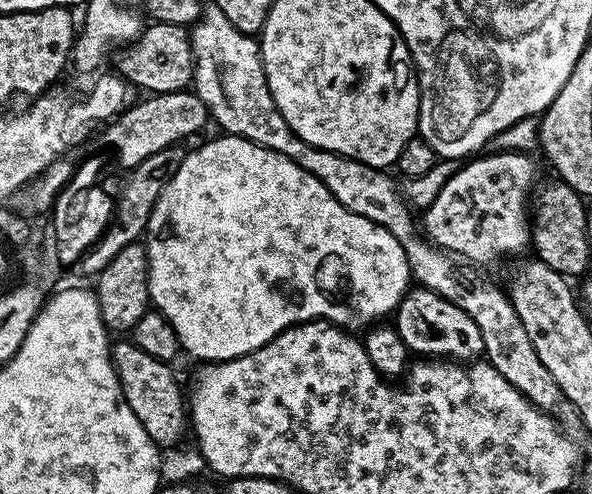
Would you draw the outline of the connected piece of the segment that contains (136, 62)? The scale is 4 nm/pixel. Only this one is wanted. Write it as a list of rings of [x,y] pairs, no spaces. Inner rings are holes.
[[[150,22],[143,27],[135,40],[121,49],[118,56],[117,75],[130,81],[135,89],[147,88],[150,94],[160,92],[185,92],[194,78],[194,54],[190,33],[181,24]]]

